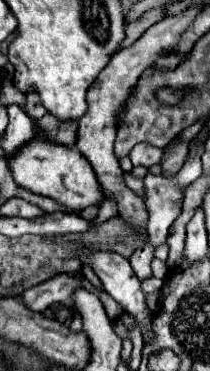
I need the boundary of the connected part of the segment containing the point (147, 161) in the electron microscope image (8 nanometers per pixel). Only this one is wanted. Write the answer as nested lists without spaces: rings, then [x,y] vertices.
[[[139,143],[131,150],[129,158],[134,167],[139,166],[153,166],[159,164],[163,156],[163,150],[154,146],[149,146],[147,143]]]

